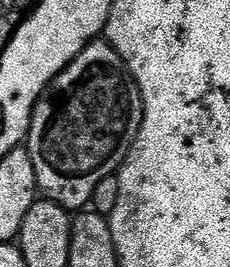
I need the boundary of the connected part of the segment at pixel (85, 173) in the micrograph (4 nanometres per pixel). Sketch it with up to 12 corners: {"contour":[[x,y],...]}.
{"contour":[[106,40],[47,86],[25,148],[68,211],[118,174],[143,100]]}

